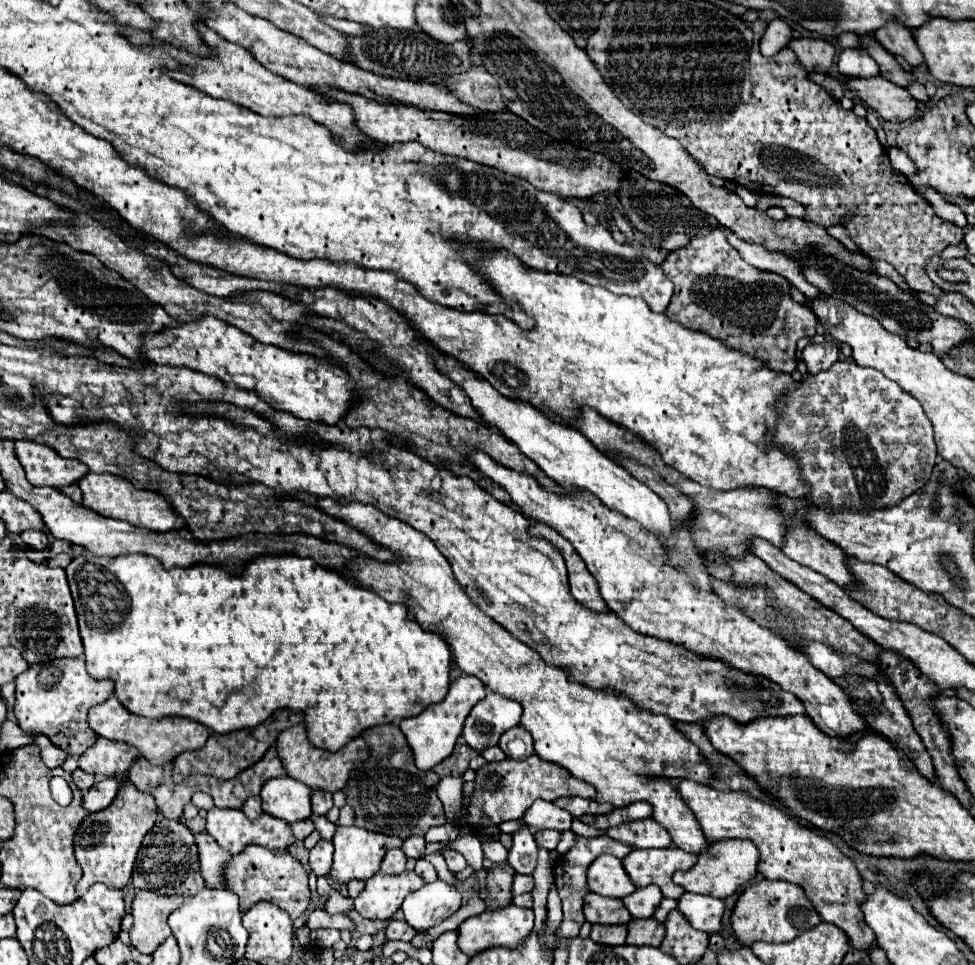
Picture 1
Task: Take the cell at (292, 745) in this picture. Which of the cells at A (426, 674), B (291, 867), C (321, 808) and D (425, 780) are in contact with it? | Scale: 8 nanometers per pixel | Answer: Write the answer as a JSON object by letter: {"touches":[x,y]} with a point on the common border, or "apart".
{"A":{"touches":[321,747]},"B":"apart","C":{"touches":[322,791]},"D":{"touches":[358,762]}}

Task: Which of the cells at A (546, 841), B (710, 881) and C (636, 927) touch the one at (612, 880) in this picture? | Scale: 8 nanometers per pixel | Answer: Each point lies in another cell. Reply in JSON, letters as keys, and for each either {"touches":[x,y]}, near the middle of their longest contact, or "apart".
{"A":"apart","B":"apart","C":"apart"}

